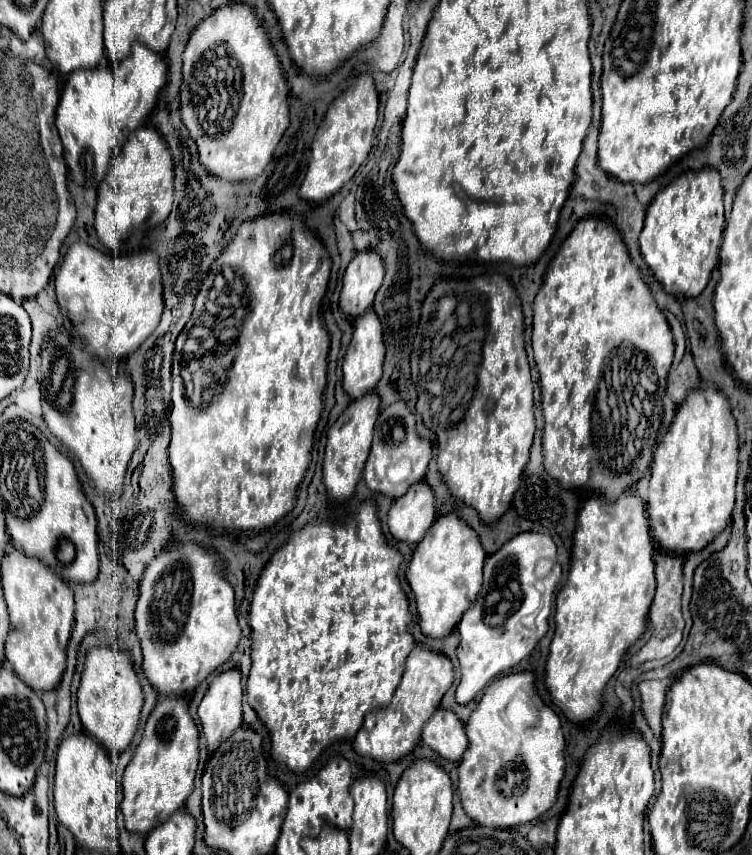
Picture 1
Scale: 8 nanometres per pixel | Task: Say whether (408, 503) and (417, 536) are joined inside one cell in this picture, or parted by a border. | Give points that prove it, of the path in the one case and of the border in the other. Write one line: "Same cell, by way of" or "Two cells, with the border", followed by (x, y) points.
Same cell, by way of (417, 533)

